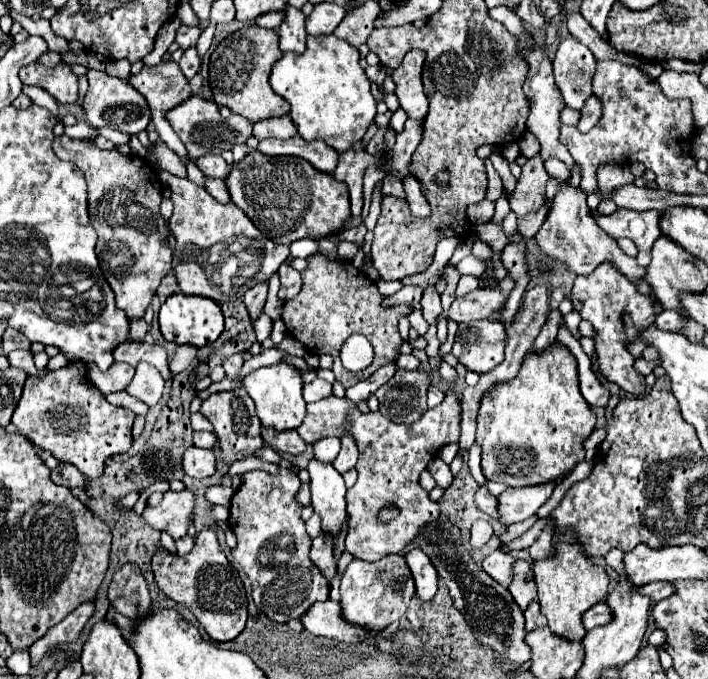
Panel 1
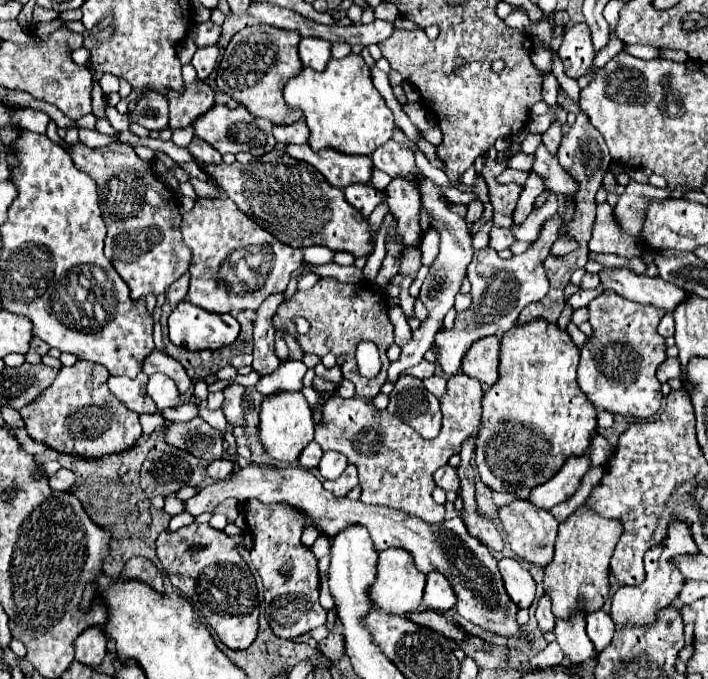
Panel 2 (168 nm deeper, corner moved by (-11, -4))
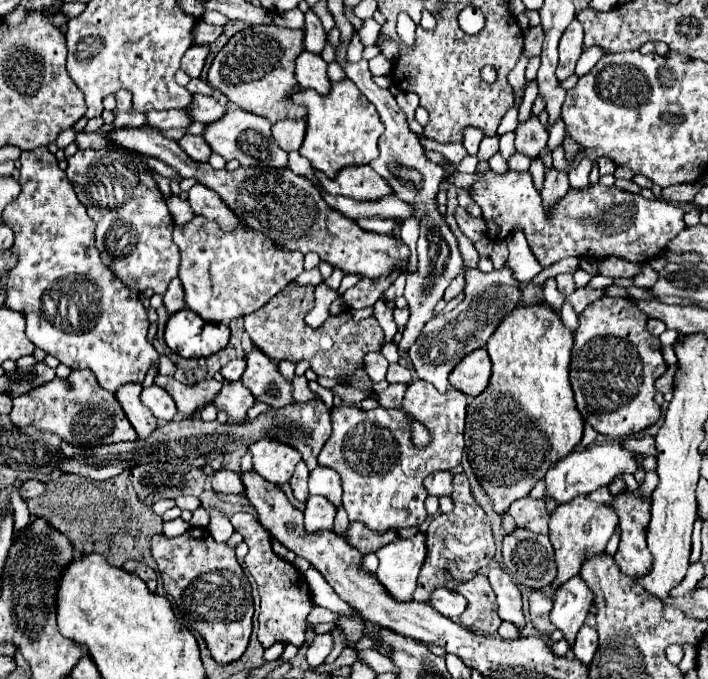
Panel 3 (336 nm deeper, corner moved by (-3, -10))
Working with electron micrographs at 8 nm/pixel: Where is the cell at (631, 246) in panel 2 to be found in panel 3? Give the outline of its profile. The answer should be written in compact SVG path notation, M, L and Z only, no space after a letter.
M583 158L578 166L574 167L568 173L570 187L583 189L590 185L589 174L592 169L592 162L588 158Z

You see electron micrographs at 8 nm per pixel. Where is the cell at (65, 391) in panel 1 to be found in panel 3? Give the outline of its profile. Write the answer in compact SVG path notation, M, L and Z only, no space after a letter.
M74 370L66 380L54 378L48 384L28 390L26 394L14 398L14 408L10 418L16 426L36 426L40 430L56 432L62 440L80 446L102 446L112 442L136 440L136 432L116 396L104 392L96 384L96 376L90 370Z

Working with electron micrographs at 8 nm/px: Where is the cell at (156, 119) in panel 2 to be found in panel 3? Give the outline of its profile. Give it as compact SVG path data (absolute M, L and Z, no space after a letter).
M164 110L164 112L146 112L148 124L160 130L168 128L188 128L192 124L192 116L188 110Z

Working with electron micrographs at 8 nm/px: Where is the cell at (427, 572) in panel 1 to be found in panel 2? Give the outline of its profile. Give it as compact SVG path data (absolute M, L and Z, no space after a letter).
M436 570L426 576L424 604L430 610L448 610L456 604L456 594L452 592L450 582Z

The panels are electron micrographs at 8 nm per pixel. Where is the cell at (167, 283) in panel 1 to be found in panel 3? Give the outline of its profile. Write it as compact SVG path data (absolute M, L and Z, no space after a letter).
M174 278L164 294L164 304L166 304L166 310L168 314L176 314L178 310L186 308L186 302L184 302L184 290L182 290L182 282L180 278Z

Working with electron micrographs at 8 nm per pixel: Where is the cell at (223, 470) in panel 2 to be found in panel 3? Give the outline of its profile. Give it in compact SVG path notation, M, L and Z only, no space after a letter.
M220 470L214 474L212 478L212 488L216 492L222 492L222 494L240 494L242 492L242 484L240 484L240 478L236 472L230 472L230 470Z

